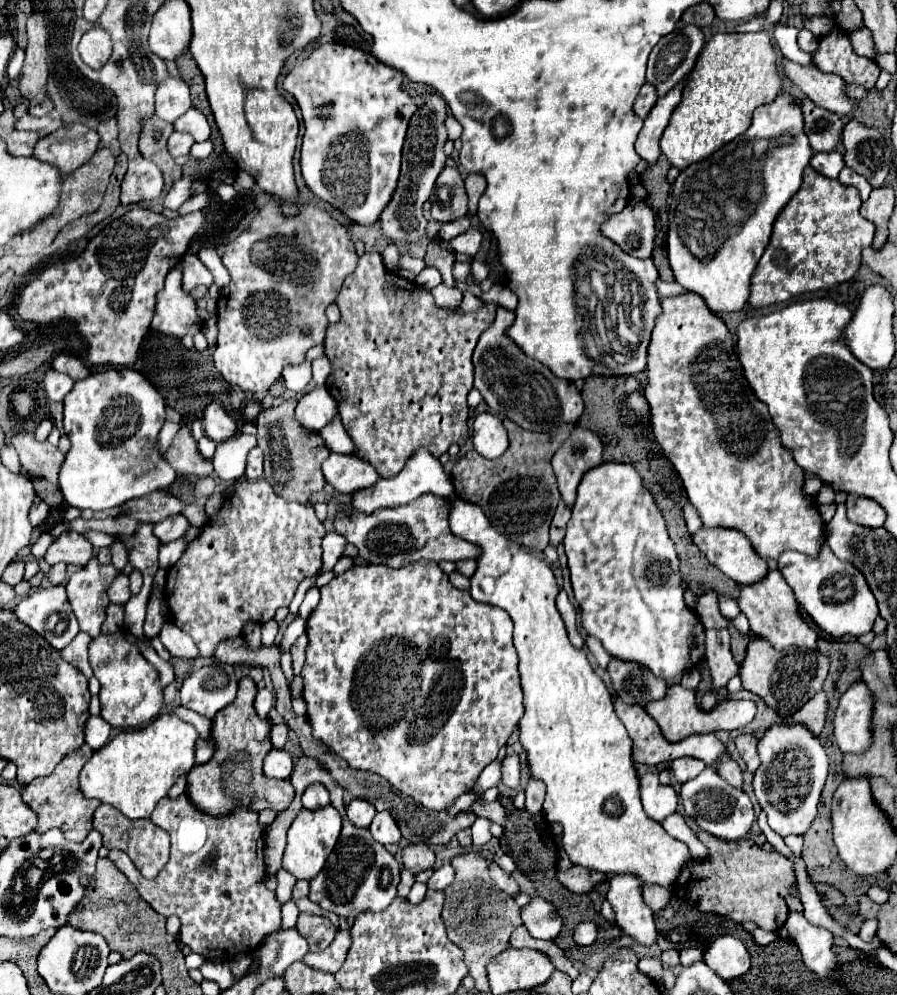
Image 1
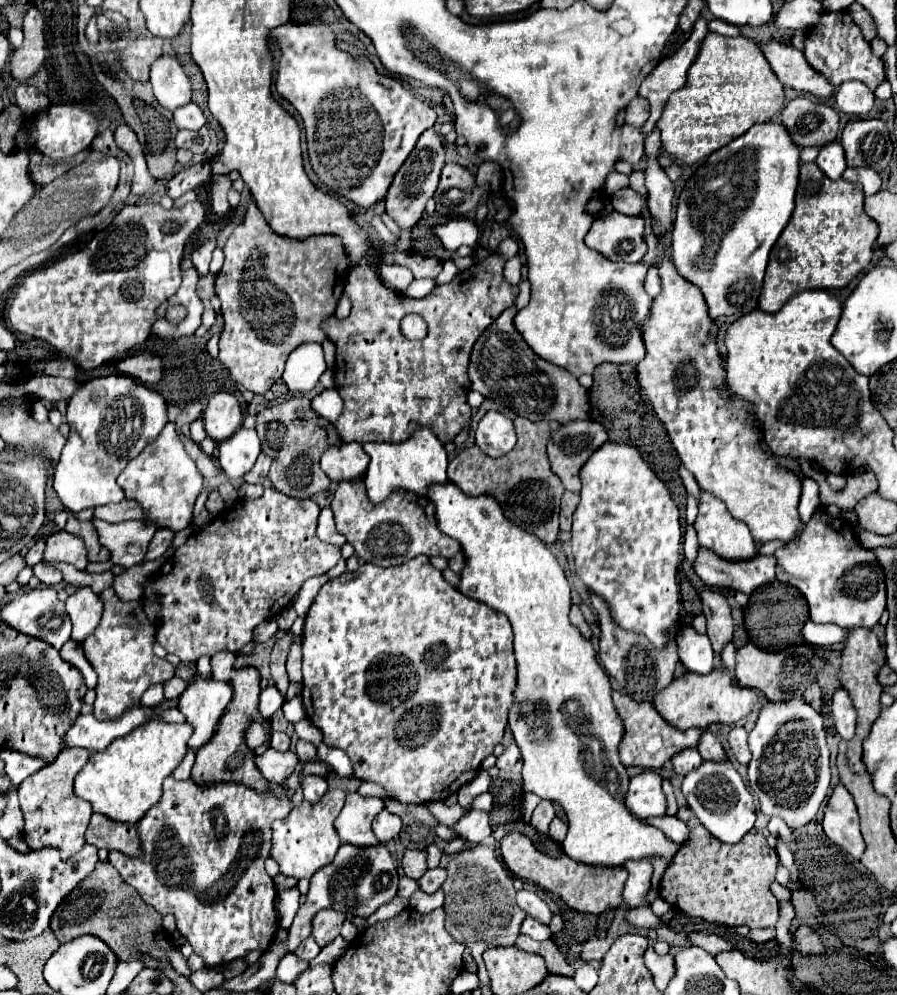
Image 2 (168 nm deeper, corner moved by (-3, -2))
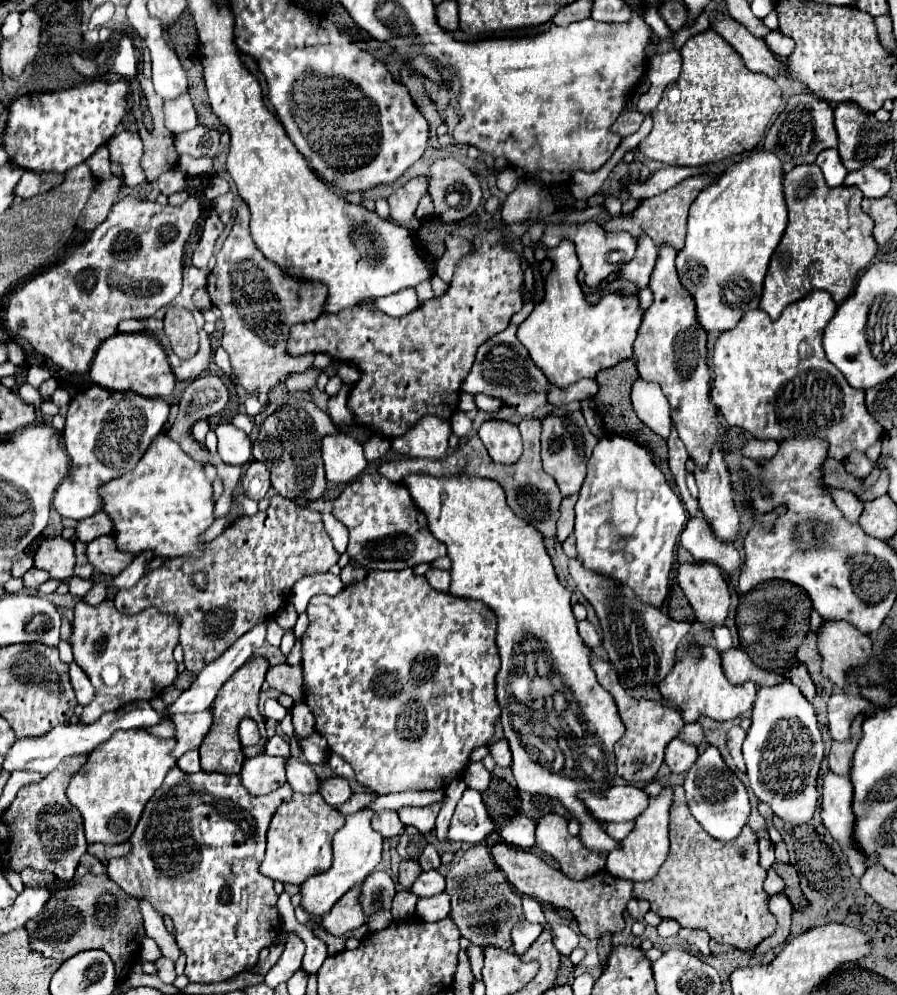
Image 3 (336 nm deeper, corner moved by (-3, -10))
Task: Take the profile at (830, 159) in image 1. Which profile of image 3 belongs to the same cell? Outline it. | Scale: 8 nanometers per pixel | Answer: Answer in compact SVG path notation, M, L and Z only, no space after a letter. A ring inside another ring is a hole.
M828 148L826 152L820 152L816 158L816 164L822 168L828 186L840 186L848 174L848 170L844 168L836 148Z

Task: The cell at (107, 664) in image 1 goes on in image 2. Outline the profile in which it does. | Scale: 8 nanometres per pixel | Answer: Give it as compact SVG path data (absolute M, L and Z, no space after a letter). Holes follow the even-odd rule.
M106 588L98 594L98 598L104 604L102 620L96 630L88 638L84 638L82 648L84 656L98 674L92 714L98 720L110 720L112 716L120 716L120 712L136 704L148 686L170 680L174 676L174 666L168 660L158 658L152 650L156 642L156 628L148 618L142 600L122 602L116 596L114 588Z

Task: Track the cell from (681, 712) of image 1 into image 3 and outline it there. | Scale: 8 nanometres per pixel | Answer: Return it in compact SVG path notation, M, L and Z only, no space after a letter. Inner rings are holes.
M690 648L680 660L676 660L676 666L660 682L658 688L660 688L660 694L664 700L670 700L680 708L682 720L686 724L696 722L700 716L708 716L718 722L726 722L726 720L744 716L748 710L752 710L752 704L754 704L756 692L758 692L758 688L752 682L746 682L742 686L730 684L728 678L724 676L724 670L720 664L720 654L712 648L704 648L704 650Z

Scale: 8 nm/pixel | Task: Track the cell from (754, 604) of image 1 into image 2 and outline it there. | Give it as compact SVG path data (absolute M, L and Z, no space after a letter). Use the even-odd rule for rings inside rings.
M698 546L698 556L694 560L694 572L706 586L742 590L752 594L760 584L776 578L776 558L756 554L752 560L726 560L716 552Z

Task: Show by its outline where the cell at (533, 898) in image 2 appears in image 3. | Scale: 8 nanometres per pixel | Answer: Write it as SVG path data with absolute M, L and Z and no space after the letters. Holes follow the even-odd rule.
M546 922L544 928L548 928L552 932L552 940L554 940L554 946L558 948L560 954L570 954L576 946L578 946L578 934L574 930L570 930L568 926L564 924L556 924L556 922Z

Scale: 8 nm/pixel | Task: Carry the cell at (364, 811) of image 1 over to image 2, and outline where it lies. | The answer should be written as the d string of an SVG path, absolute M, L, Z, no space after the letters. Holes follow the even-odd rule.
M358 792L346 796L346 804L336 818L336 832L342 844L352 844L356 848L368 848L380 844L372 832L372 820L384 810L384 800L364 798Z

